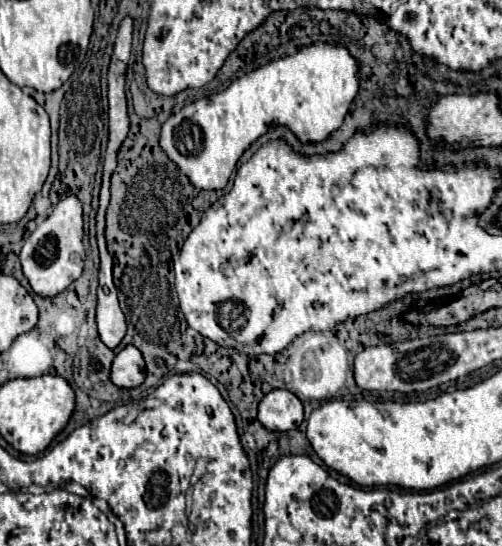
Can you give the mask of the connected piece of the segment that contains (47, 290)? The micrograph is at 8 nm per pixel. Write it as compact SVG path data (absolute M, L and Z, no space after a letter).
M76 195L64 197L54 205L50 217L36 227L36 231L26 239L20 251L20 263L30 287L42 297L54 297L62 293L76 277L80 277L84 267L84 245L82 245L82 203Z

